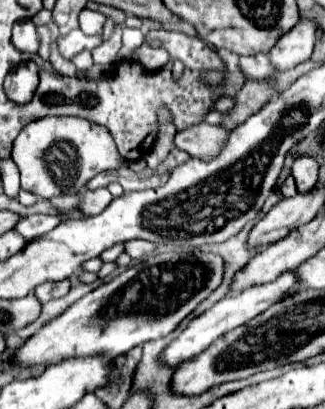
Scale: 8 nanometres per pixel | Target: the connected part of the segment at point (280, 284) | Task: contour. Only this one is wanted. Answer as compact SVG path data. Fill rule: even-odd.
M288 271L288 273L282 273L276 281L270 281L266 285L252 285L252 287L248 287L248 289L236 293L236 295L224 297L214 307L210 307L208 311L204 311L200 317L192 319L190 325L186 327L186 331L182 331L180 337L168 345L168 349L162 353L162 359L168 365L178 365L182 361L188 361L188 359L200 355L204 349L208 349L208 345L212 345L212 341L216 341L218 337L222 337L224 333L232 331L232 329L236 329L240 325L246 325L250 319L254 319L256 315L260 315L262 311L266 311L270 305L274 305L276 301L280 301L286 293L290 293L292 289L296 289L296 283L298 283L296 271Z

